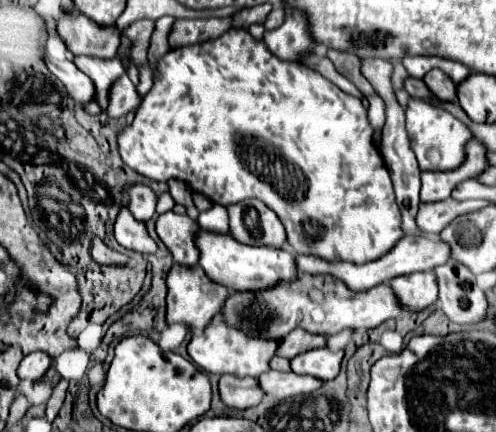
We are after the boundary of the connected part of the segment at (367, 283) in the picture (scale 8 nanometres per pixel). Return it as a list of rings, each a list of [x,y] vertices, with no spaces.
[[[404,235],[386,255],[382,255],[376,261],[364,263],[364,265],[356,265],[356,263],[348,263],[348,261],[326,261],[314,255],[296,255],[296,267],[298,273],[306,273],[306,275],[330,275],[334,279],[340,279],[350,291],[368,291],[380,283],[388,283],[394,277],[400,275],[410,275],[416,271],[430,271],[432,267],[436,267],[436,263],[446,263],[448,261],[448,247],[444,247],[444,243],[440,243],[438,239],[430,239],[430,237],[410,237]]]

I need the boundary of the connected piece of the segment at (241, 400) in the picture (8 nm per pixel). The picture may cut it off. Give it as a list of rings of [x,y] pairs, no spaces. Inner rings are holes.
[[[222,375],[218,383],[220,399],[230,409],[248,409],[262,401],[264,393],[260,391],[260,385],[254,377],[234,377],[234,375]]]

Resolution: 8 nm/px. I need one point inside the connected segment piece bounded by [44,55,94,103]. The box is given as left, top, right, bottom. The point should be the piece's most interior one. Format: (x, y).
(79, 87)

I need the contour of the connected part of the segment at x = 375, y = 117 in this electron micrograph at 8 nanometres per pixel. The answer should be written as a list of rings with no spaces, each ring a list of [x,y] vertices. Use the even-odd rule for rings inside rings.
[[[370,95],[367,99],[370,103],[367,110],[368,119],[376,132],[381,130],[385,124],[386,115],[384,102],[377,95]]]

